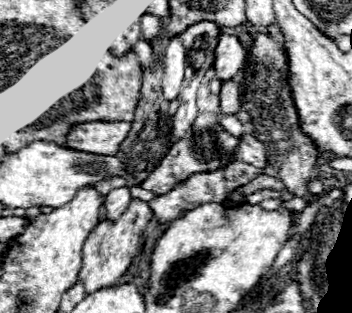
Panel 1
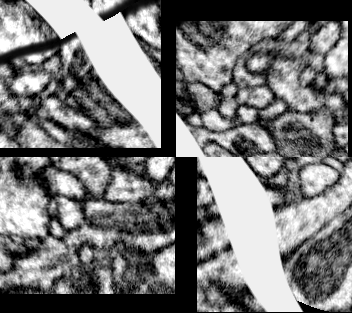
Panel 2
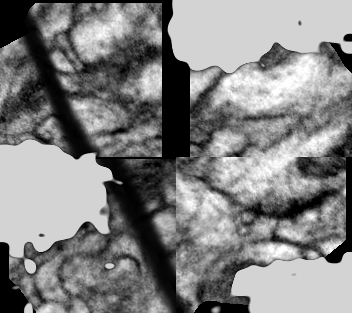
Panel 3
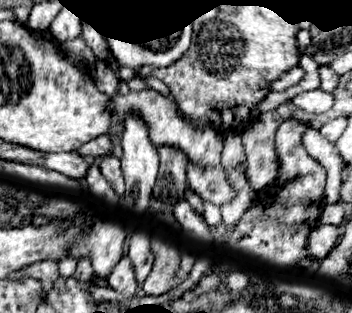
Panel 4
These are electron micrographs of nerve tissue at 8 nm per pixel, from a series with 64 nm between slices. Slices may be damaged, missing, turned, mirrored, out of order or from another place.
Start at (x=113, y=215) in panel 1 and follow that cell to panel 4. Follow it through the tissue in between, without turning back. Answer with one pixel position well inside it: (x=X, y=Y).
(x=69, y=164)

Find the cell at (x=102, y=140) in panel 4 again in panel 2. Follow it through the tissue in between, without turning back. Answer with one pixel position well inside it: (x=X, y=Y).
(x=52, y=65)

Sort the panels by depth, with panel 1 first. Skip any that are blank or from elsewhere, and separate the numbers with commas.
1, 2, 3, 4

